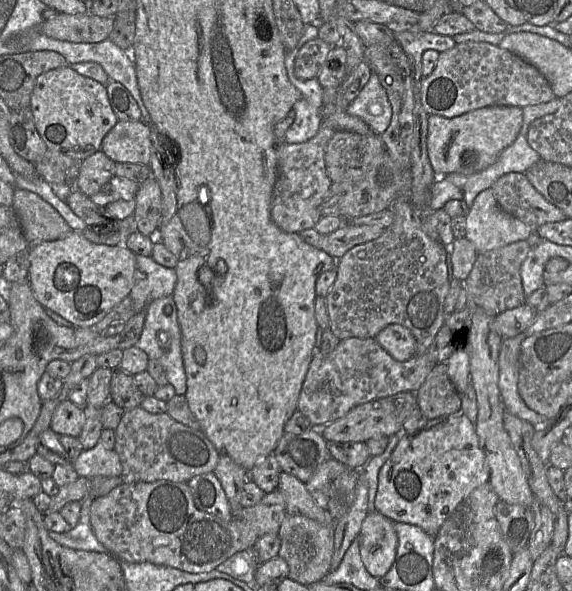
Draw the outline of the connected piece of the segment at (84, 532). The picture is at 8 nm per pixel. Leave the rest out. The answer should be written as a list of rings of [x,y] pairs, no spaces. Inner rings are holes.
[[[89,491],[85,499],[81,502],[82,507],[80,511],[80,518],[74,528],[64,533],[48,531],[48,534],[51,539],[64,547],[76,550],[105,553],[115,557],[114,554],[112,554],[97,540],[96,536],[93,533],[89,517],[89,508],[93,500],[94,498],[90,496]]]

